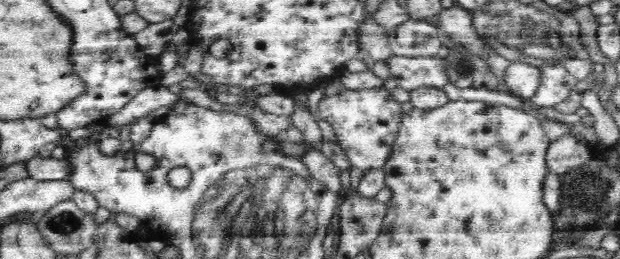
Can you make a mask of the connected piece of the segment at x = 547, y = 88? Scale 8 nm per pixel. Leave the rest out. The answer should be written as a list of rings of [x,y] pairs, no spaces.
[[[543,64],[540,85],[531,98],[538,108],[553,108],[568,99],[579,82],[562,64]]]

